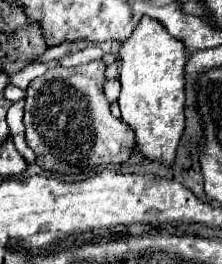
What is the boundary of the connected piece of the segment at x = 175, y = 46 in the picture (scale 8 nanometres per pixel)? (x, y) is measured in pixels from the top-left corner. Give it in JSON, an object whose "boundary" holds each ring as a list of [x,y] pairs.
{"boundary":[[[143,17],[133,35],[121,43],[121,119],[135,131],[135,145],[149,161],[159,161],[165,165],[173,165],[175,161],[175,151],[185,131],[185,63],[187,53],[183,43],[169,35],[167,29],[151,17]]]}

